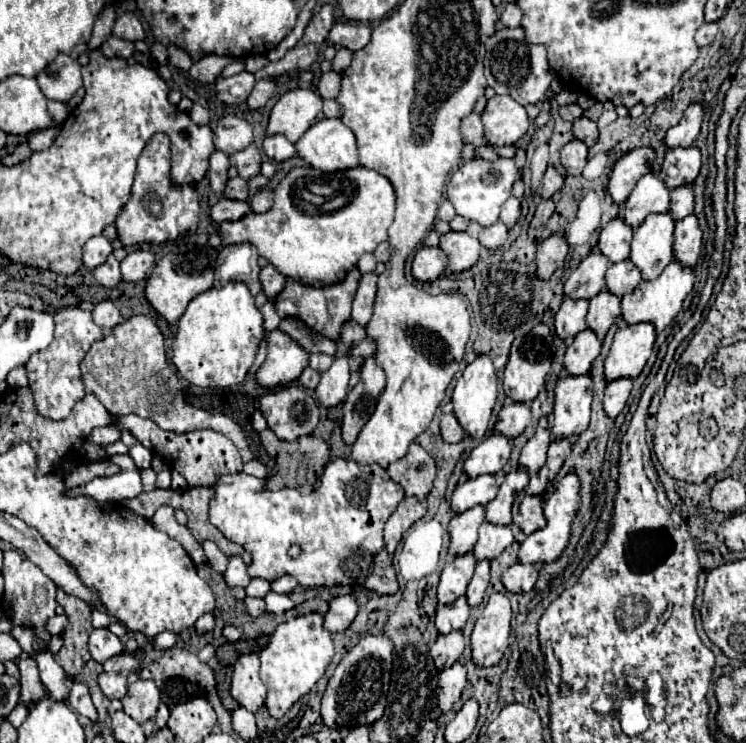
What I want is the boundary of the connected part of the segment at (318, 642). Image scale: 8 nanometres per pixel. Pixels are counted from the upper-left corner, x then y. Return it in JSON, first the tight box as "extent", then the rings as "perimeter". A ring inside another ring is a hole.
{"extent":[259,614,333,718],"perimeter":[[[305,614],[291,618],[275,628],[269,636],[269,644],[259,652],[261,680],[267,686],[265,706],[273,718],[281,718],[301,696],[305,696],[317,680],[325,674],[327,664],[333,658],[333,640],[323,626],[321,614]]]}

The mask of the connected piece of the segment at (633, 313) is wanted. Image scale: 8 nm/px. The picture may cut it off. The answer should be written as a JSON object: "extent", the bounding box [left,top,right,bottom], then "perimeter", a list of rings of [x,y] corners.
{"extent":[621,260,693,332],"perimeter":[[[673,260],[659,278],[649,280],[649,282],[641,282],[631,294],[621,298],[621,318],[627,324],[639,324],[639,322],[649,322],[655,326],[657,332],[661,332],[681,310],[685,296],[693,290],[693,270],[691,268],[683,268],[677,260]]]}

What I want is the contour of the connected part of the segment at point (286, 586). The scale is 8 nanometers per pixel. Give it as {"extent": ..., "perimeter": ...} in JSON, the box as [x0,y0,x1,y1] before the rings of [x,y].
{"extent":[271,574,297,594],"perimeter":[[[285,574],[285,576],[281,576],[281,578],[277,578],[277,580],[271,582],[271,590],[273,592],[281,592],[281,594],[293,592],[295,586],[297,586],[297,580],[293,576],[289,576],[289,574]]]}

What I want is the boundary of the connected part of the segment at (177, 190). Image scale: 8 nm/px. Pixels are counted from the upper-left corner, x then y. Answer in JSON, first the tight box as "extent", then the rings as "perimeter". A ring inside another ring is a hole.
{"extent":[115,132,199,246],"perimeter":[[[161,132],[153,134],[143,148],[137,160],[137,172],[129,202],[123,212],[117,216],[115,226],[119,240],[123,246],[155,242],[161,244],[165,240],[175,240],[183,232],[193,232],[199,222],[199,198],[193,186],[173,186],[169,178],[171,166],[171,142],[169,136],[161,136]]]}

